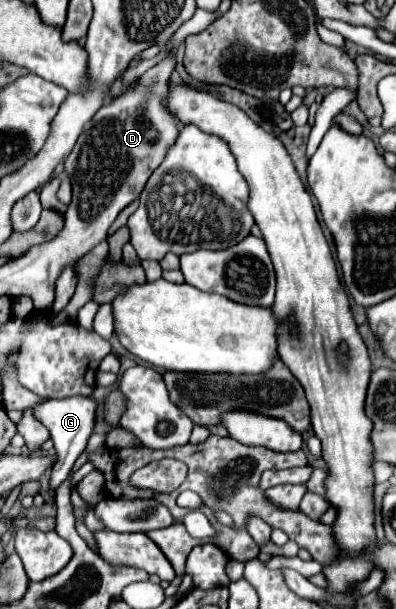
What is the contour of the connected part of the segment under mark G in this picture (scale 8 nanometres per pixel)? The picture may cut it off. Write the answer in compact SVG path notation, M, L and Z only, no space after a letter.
M69 397L69 399L49 399L43 403L37 403L33 407L33 415L37 421L41 421L49 433L51 433L51 441L55 443L55 451L57 451L57 463L53 465L51 471L51 481L49 481L49 491L57 491L57 487L67 479L69 471L73 469L75 459L85 451L85 445L93 433L93 425L95 425L95 401L91 397Z

